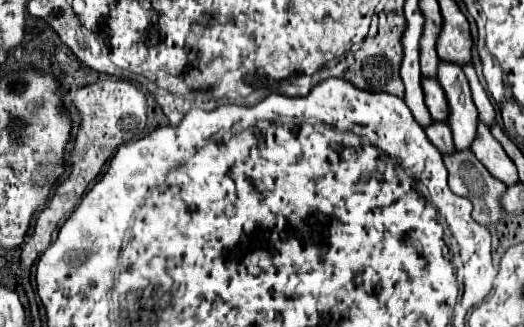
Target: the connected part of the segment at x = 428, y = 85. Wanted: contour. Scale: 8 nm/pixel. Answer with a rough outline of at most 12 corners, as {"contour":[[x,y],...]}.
{"contour":[[422,78],[426,106],[434,120],[448,118],[448,104],[438,80]]}

